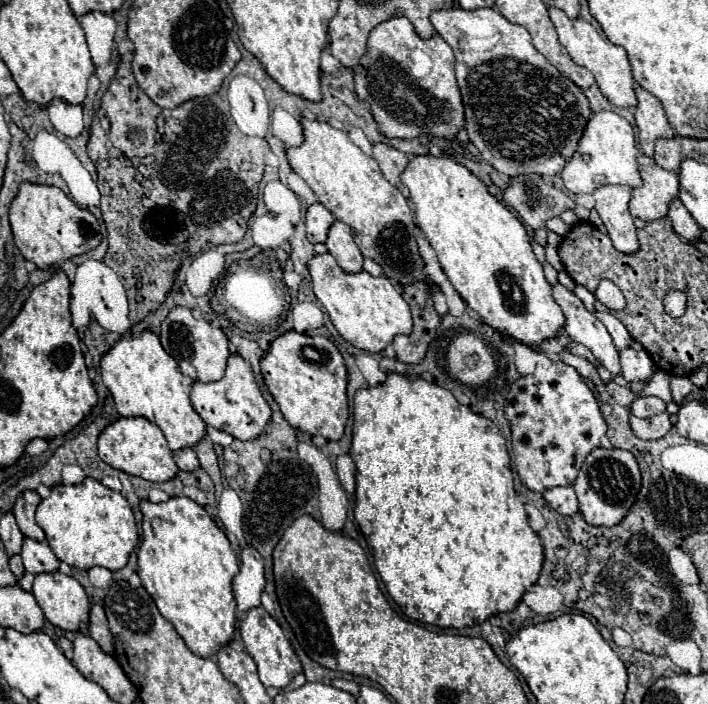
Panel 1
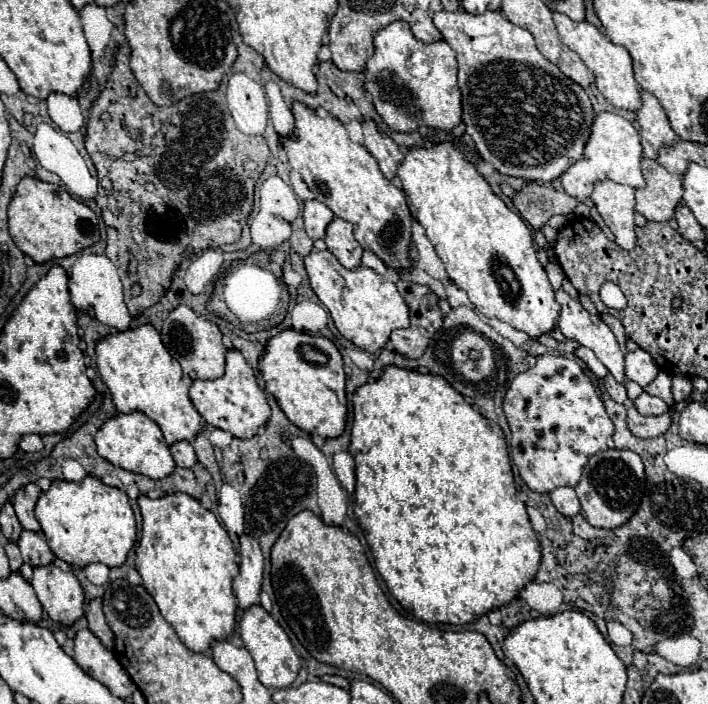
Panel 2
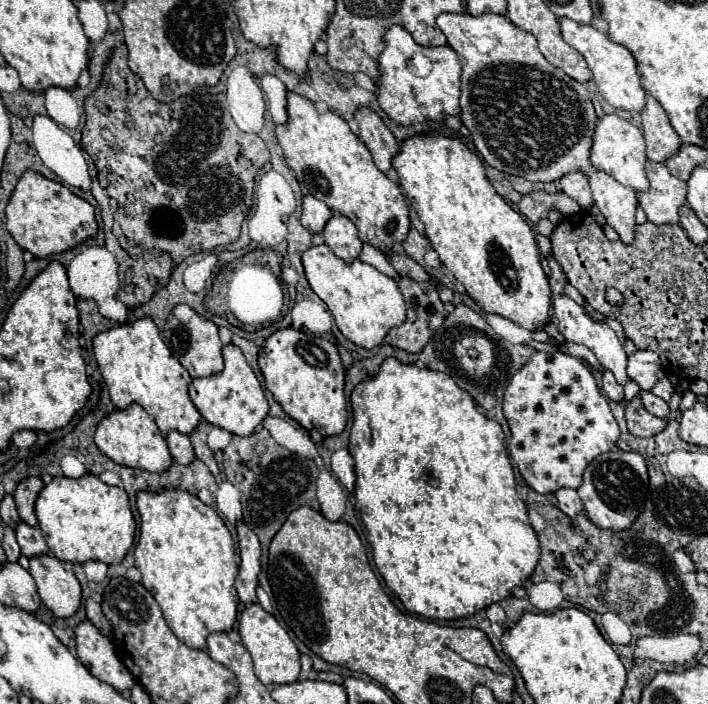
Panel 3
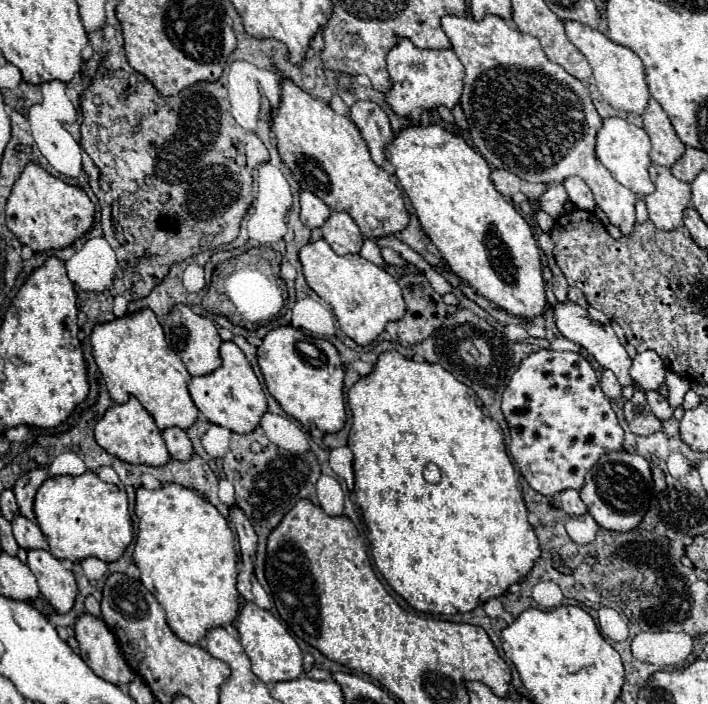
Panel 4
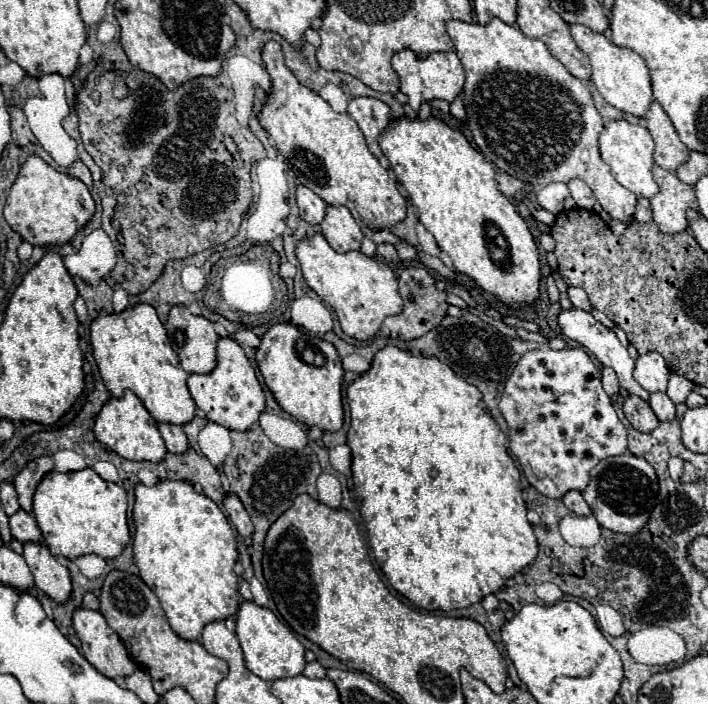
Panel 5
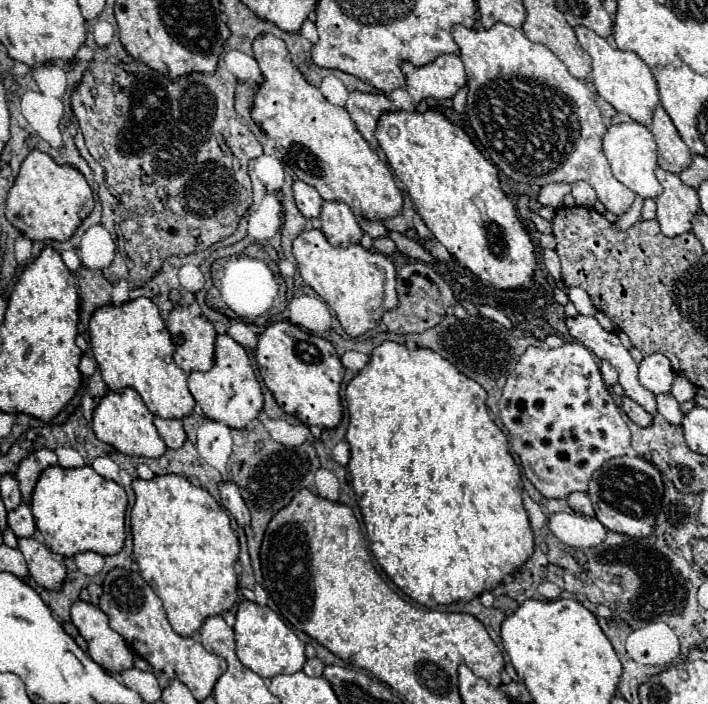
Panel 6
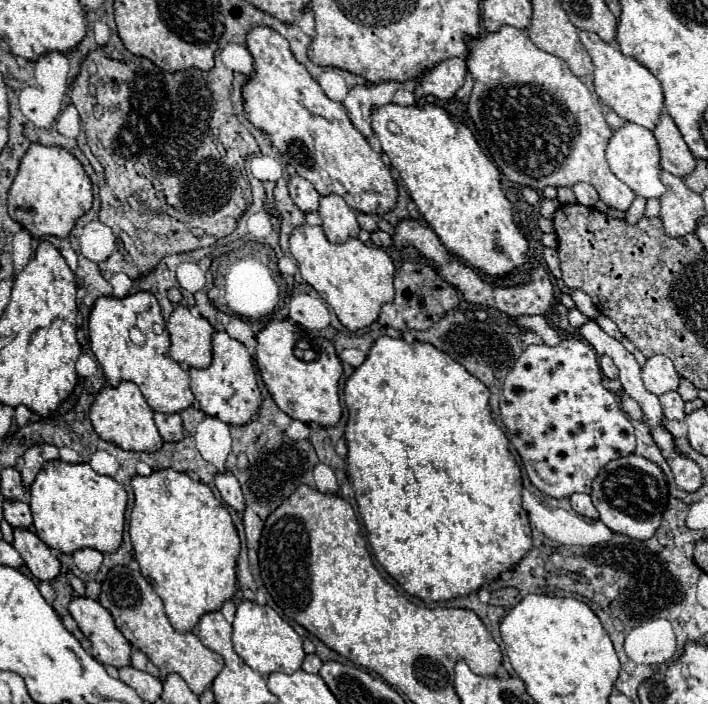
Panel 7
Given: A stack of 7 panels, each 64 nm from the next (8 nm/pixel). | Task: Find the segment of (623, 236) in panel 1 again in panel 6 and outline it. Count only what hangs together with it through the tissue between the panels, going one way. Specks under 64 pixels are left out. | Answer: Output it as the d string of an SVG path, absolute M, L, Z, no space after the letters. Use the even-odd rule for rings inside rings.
M496 22L492 28L466 28L456 24L452 28L454 42L460 46L460 58L466 66L468 102L466 114L470 126L482 144L488 158L514 182L528 186L546 186L552 182L572 184L576 180L588 182L598 200L616 216L622 216L632 206L636 194L618 182L602 152L602 136L606 132L604 116L594 104L594 94L578 78L570 76L568 68L544 46L530 42L520 28Z

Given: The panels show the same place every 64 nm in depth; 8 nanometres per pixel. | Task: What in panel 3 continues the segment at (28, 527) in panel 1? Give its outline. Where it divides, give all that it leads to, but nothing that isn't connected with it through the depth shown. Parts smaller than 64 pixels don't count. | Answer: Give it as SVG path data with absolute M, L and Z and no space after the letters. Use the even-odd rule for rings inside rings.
M28 478L28 480L22 480L18 484L18 488L14 490L14 502L16 502L16 508L18 508L18 514L20 514L20 520L26 522L28 526L36 526L38 520L34 516L34 502L42 490L42 478Z

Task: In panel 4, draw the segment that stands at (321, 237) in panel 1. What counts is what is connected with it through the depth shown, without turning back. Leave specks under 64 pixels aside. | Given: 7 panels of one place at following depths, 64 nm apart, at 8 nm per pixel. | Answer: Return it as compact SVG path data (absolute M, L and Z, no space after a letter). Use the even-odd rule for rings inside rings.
M304 190L300 194L300 206L302 206L302 212L300 212L300 220L304 226L308 226L310 230L314 228L320 228L328 216L330 216L330 208L318 198L314 196L312 192Z

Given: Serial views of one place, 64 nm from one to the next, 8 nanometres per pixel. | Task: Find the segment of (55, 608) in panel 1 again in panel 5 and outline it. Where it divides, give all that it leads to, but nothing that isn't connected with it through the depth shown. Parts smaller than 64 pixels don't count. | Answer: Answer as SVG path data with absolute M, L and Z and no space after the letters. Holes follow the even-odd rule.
M24 544L24 558L34 574L36 586L58 604L66 604L72 594L72 578L44 544Z

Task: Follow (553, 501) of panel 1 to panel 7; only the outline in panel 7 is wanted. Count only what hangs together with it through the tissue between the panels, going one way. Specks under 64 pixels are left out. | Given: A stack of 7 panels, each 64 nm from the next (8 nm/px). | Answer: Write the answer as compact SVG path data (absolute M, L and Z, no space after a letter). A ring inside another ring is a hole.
M572 494L572 496L570 496L570 504L572 504L572 508L574 508L578 514L582 514L582 516L586 516L586 518L590 518L590 520L596 520L596 518L598 518L598 512L596 512L596 508L592 506L592 500L590 500L588 494Z

